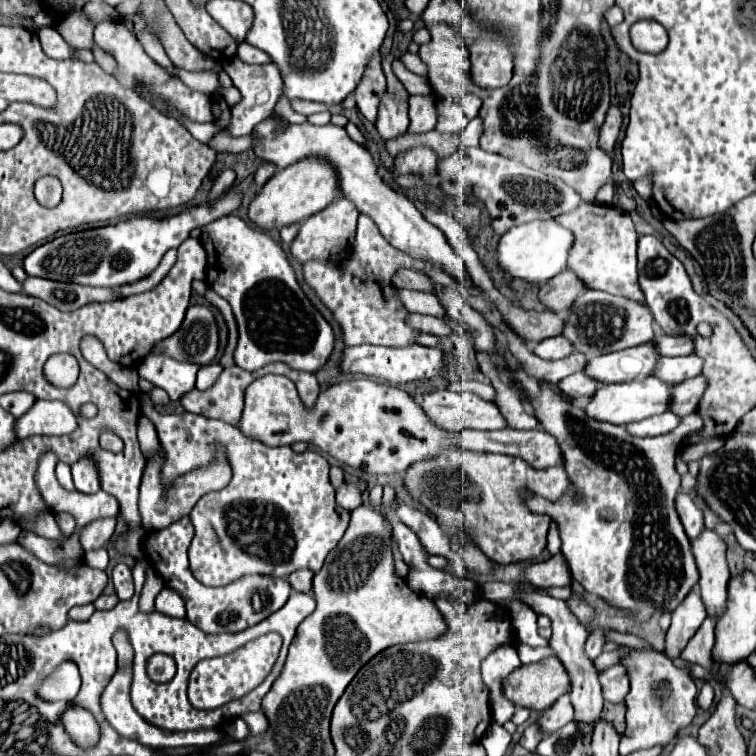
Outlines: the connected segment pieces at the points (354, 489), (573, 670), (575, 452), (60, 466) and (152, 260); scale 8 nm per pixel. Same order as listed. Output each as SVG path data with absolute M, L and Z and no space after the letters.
M345 481L343 487L339 487L339 491L337 491L337 503L343 509L347 509L347 511L351 511L353 507L359 507L361 505L361 491L359 491L359 487L349 483L349 481Z
M517 589L517 597L527 605L533 607L533 611L537 611L537 615L547 615L551 619L551 627L553 627L553 635L549 645L557 651L557 657L561 659L561 663L565 665L565 669L569 671L569 685L571 685L571 703L575 707L575 719L577 723L581 723L581 731L589 731L589 747L591 747L591 735L593 735L593 727L597 725L597 721L601 719L601 709L603 709L603 695L601 695L601 685L599 685L599 677L593 669L593 661L585 657L583 653L583 645L589 637L589 631L585 627L581 627L581 623L577 623L577 617L573 615L573 611L569 611L567 601L555 599L551 595L545 595L541 591L523 591Z
M539 383L537 395L523 387L519 387L519 393L521 399L527 397L539 425L559 441L565 457L565 471L571 487L565 495L561 495L563 499L551 503L543 497L527 495L527 507L537 514L547 513L557 521L563 541L561 551L569 563L573 579L581 583L587 593L603 599L607 605L629 611L637 623L649 621L655 611L657 617L661 613L675 611L675 607L697 583L697 565L691 553L689 537L685 535L675 511L675 495L681 487L681 477L675 471L675 455L685 435L701 429L701 417L697 413L685 415L681 417L679 427L671 433L637 439L629 435L625 427L589 419L583 409L573 407L567 397L551 391L547 383Z
M57 463L57 481L65 487L65 489L73 489L73 481L71 481L71 469L67 463Z
M223 169L213 181L207 201L203 205L189 207L179 215L171 215L163 219L139 215L127 221L119 221L117 225L105 225L97 229L85 229L85 231L61 235L31 251L25 257L25 271L27 275L35 275L35 277L91 285L91 287L119 287L141 281L145 279L145 275L151 275L157 269L165 251L179 247L189 237L191 229L203 227L219 217L225 217L241 205L243 195L231 191L235 177L237 175L233 169Z

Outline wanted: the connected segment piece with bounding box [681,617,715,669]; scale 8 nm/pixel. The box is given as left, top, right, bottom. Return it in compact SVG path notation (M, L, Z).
M705 617L705 621L701 623L701 627L697 629L697 633L689 639L687 647L683 649L681 659L691 661L691 663L699 663L699 665L703 665L705 669L713 669L713 659L711 659L713 629L715 629L713 619Z

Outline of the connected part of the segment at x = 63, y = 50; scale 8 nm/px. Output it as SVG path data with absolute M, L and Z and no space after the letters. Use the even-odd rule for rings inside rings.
M53 27L39 29L37 37L39 37L43 53L47 57L53 57L53 59L71 59L73 57L73 47L69 47Z

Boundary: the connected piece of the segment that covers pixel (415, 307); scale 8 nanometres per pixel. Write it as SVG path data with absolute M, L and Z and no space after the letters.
M401 289L401 303L405 303L405 307L409 307L415 313L429 313L429 315L435 315L435 317L445 315L445 309L441 307L439 299L433 297L433 293Z

